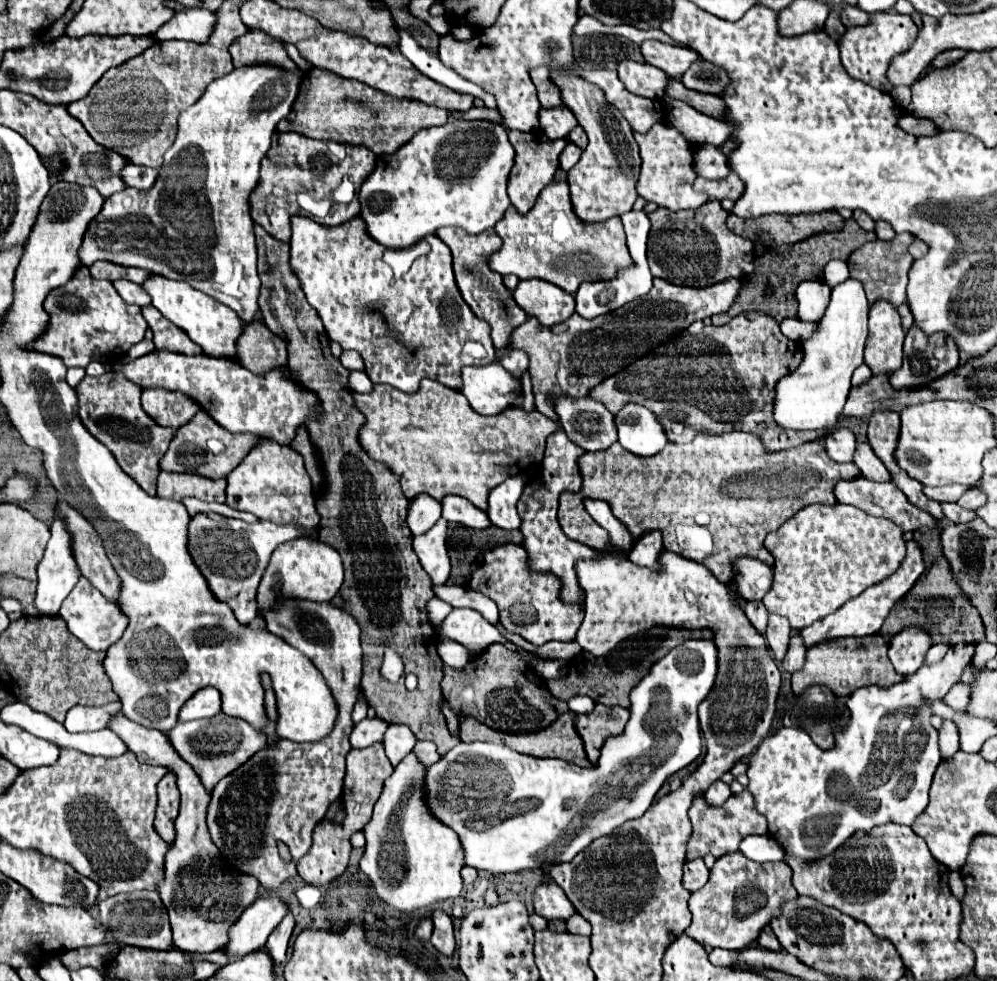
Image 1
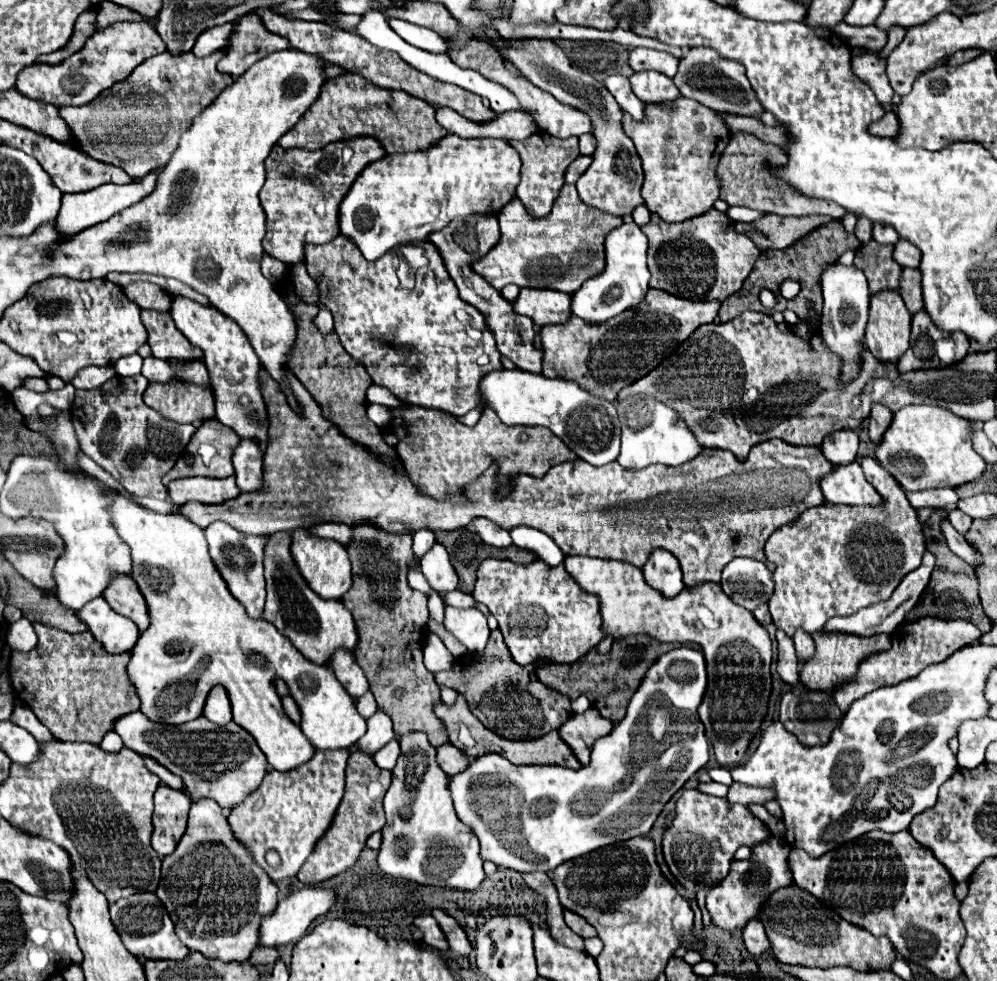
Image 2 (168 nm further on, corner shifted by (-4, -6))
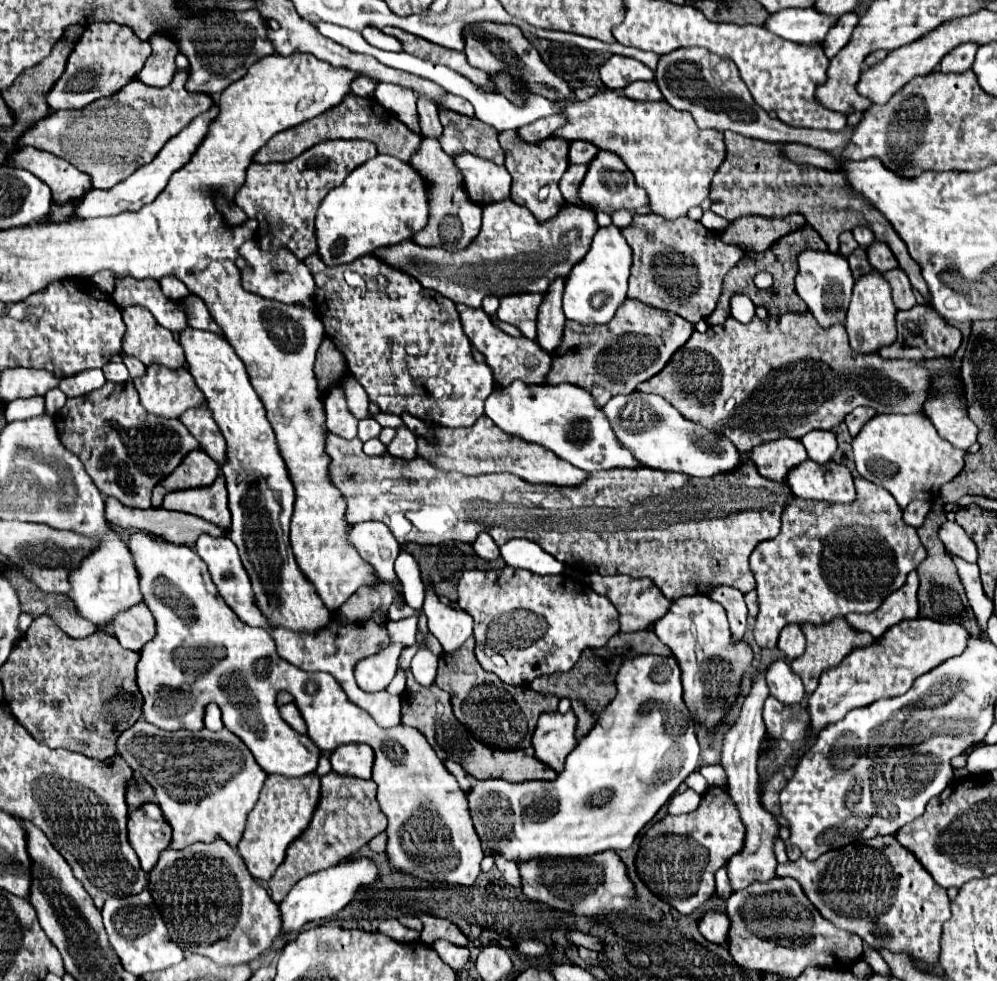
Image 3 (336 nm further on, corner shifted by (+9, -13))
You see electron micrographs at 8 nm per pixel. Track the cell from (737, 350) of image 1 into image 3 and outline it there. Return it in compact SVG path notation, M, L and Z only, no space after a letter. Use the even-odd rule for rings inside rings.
M807 312L771 316L769 320L755 318L749 324L729 318L725 324L713 326L703 334L693 332L685 346L671 356L667 366L647 382L639 384L637 390L667 398L667 402L675 406L683 418L697 422L715 434L727 436L741 454L747 454L755 446L783 436L799 440L811 430L833 430L857 406L871 406L879 414L923 412L923 404L933 394L933 374L945 374L951 368L951 358L903 362L883 360L879 354L855 354L849 348L845 326L839 324L831 330L823 330Z

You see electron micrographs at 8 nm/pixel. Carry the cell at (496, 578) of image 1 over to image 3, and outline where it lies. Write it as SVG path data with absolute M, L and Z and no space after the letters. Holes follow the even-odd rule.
M509 566L493 572L467 570L459 580L457 592L459 608L469 612L475 620L475 656L479 656L479 662L485 670L497 674L503 682L513 686L529 684L533 678L541 674L571 670L585 648L601 648L609 642L611 636L619 632L619 614L615 606L607 598L595 594L587 582L581 584L561 574L537 576L529 570L517 570Z

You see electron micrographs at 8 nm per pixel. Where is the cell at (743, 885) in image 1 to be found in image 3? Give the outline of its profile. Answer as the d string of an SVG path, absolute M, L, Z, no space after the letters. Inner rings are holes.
M761 674L755 680L749 696L743 702L739 720L725 734L725 744L723 744L721 766L723 766L723 770L727 772L727 778L729 778L729 796L733 798L733 802L735 802L739 814L741 814L741 820L747 828L745 844L743 844L741 852L737 852L727 862L727 876L729 876L729 884L731 884L733 892L751 886L753 882L765 882L765 880L775 878L777 860L775 860L775 854L773 854L773 838L779 832L779 822L775 820L773 814L767 814L767 810L761 806L759 792L757 792L757 778L759 778L759 772L757 772L759 752L757 750L759 750L759 742L763 740L763 734L767 734L763 714L761 714L763 702L767 700L767 696L769 696L769 690L767 690L767 684L765 684L765 676Z

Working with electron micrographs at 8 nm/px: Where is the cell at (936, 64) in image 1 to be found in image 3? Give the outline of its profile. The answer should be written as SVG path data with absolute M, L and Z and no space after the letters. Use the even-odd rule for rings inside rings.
M969 42L969 44L963 44L963 46L957 46L955 50L951 50L939 64L939 70L941 72L965 72L973 66L973 60L975 60L975 44Z

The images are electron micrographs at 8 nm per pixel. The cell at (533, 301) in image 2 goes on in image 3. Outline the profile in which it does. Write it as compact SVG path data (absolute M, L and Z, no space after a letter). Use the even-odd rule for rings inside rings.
M513 294L503 296L497 318L517 326L525 338L535 340L537 336L537 314L543 302L543 294Z

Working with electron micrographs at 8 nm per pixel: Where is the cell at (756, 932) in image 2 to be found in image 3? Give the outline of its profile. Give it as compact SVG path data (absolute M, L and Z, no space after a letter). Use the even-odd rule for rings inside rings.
M709 910L699 922L701 934L713 944L727 944L729 926L731 926L729 916L725 912L717 912L717 910Z

